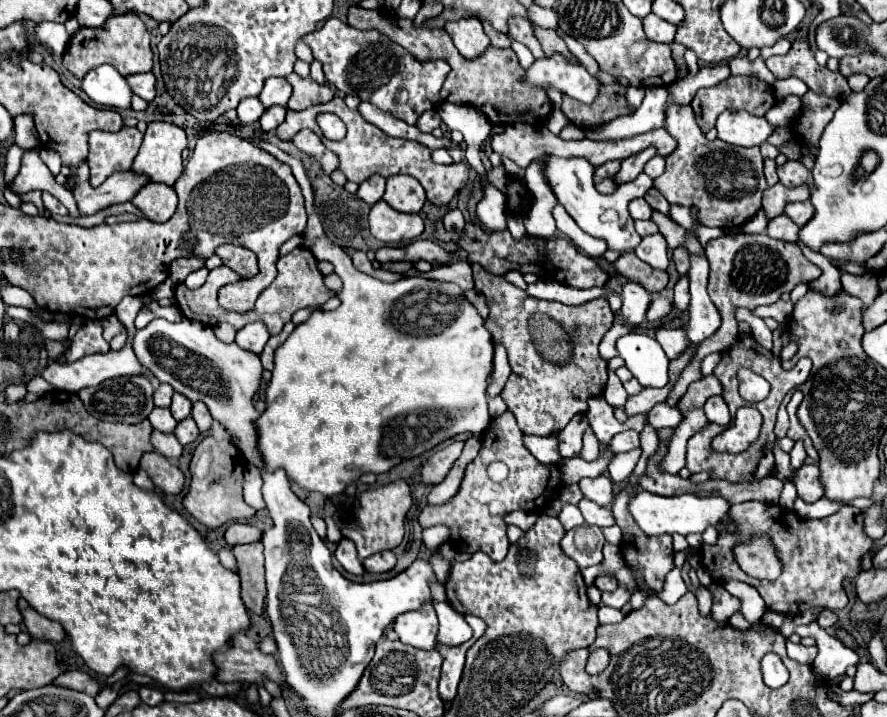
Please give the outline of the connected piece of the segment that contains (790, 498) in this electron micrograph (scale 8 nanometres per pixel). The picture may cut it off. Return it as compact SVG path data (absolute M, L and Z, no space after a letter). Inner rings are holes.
M784 483L784 489L782 489L782 493L780 493L778 505L780 505L780 507L786 507L786 509L792 509L794 501L796 501L796 487L794 487L792 483Z

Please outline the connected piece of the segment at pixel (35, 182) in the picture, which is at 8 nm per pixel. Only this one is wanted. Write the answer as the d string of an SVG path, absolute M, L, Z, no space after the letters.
M26 151L22 155L22 169L18 173L18 177L14 179L14 185L10 185L10 189L14 193L26 193L26 191L48 191L52 193L56 199L62 201L62 205L70 211L72 217L80 217L74 195L64 189L54 175L50 173L50 169L44 165L44 161L38 157L38 151Z

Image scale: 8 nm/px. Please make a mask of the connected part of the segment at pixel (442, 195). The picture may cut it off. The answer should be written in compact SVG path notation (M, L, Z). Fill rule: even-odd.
M336 95L332 101L322 103L322 105L312 105L304 111L288 111L286 121L276 129L276 135L284 141L290 141L300 129L310 129L314 131L318 137L322 137L324 145L334 151L340 157L340 171L348 177L348 181L354 183L362 183L368 177L380 173L382 177L392 177L392 175L412 175L414 179L420 181L420 185L426 191L426 197L430 203L438 205L438 207L446 207L452 197L468 183L468 165L464 163L454 163L454 165L436 165L432 161L430 149L420 145L418 141L408 141L408 139L396 139L396 137L388 137L384 131L380 131L376 125L368 123L358 109L348 109L344 105L344 99L340 95ZM324 111L330 111L334 115L338 115L344 123L346 123L346 137L342 141L330 141L322 135L316 117Z

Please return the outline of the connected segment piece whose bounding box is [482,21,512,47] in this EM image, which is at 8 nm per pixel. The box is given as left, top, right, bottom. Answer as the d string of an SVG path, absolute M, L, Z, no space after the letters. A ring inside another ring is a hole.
M482 21L482 25L484 25L484 31L486 31L486 35L490 37L490 41L492 41L492 45L496 45L496 47L510 47L510 37L508 35L502 35L502 33L496 33L494 29L490 29L490 25L488 25L488 21Z

